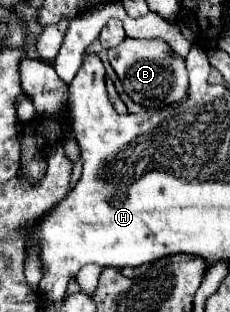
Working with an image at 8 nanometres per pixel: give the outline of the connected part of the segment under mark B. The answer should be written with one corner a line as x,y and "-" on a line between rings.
125,38
119,46
109,50
109,62
123,82
125,92
129,98
141,106
147,108
159,108
167,104
179,102
187,94
189,78
187,78
187,68
183,60
173,60
173,48
161,40
135,40
135,38

